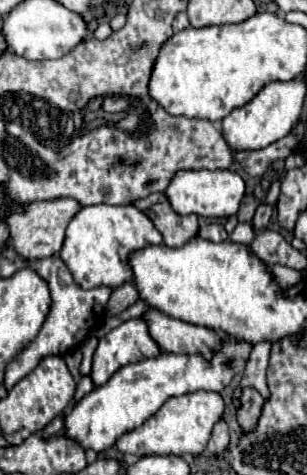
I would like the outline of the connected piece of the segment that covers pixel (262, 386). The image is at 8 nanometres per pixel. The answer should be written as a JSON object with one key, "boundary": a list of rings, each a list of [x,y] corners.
{"boundary":[[[269,341],[257,343],[251,349],[249,359],[245,363],[245,369],[241,373],[241,387],[257,389],[263,395],[263,399],[269,399],[269,387],[267,387],[267,381],[265,381],[269,351],[271,351],[271,343]]]}

